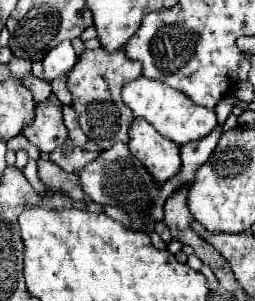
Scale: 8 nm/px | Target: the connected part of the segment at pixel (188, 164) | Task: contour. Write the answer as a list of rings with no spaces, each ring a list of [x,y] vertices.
[[[216,126],[212,134],[204,136],[204,140],[194,140],[192,144],[180,146],[182,168],[180,168],[180,172],[178,172],[174,178],[170,178],[170,180],[166,180],[166,182],[162,184],[162,192],[160,192],[160,196],[156,198],[156,204],[150,208],[150,218],[152,218],[152,222],[160,222],[160,220],[164,218],[162,206],[164,206],[166,198],[168,198],[174,190],[178,190],[180,186],[186,186],[186,184],[192,184],[192,182],[194,182],[196,170],[208,160],[208,156],[210,156],[212,150],[216,148],[220,136],[222,136],[222,126]]]

